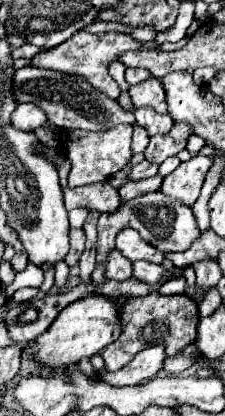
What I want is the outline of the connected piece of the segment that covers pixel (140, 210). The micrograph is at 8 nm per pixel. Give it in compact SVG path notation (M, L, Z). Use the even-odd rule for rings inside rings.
M159 190L157 192L149 192L145 196L139 196L127 204L121 204L121 208L115 214L101 214L97 220L97 262L95 262L95 270L91 274L93 284L97 284L97 288L103 286L105 278L105 262L109 258L109 254L113 252L113 242L115 236L121 232L121 228L135 228L143 240L147 240L153 248L161 250L161 252L183 252L187 250L199 236L201 230L197 228L197 220L191 212L191 208L179 204L179 200L171 200L167 196L163 196Z

